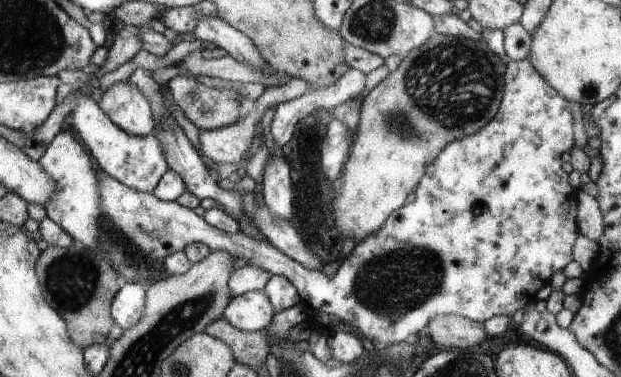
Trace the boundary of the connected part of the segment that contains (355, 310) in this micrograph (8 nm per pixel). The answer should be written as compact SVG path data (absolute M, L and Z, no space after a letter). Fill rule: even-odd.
M508 59L507 67L506 67L506 78L503 79L505 81L506 87L503 90L503 105L499 106L499 111L497 111L497 115L491 119L489 123L481 131L477 131L475 135L470 135L469 137L464 137L463 139L458 140L457 142L451 142L449 146L446 147L445 150L442 151L441 154L438 155L438 159L435 159L435 162L430 163L429 166L426 167L426 173L423 175L423 178L418 183L417 189L414 190L415 193L415 201L409 203L406 206L400 207L398 210L395 210L393 214L390 215L389 218L386 219L386 223L384 224L379 231L375 231L375 234L372 234L370 237L365 237L363 241L360 241L357 246L353 249L353 251L349 254L348 257L345 257L345 260L341 264L341 266L337 269L337 273L333 275L333 277L327 277L325 273L317 269L309 269L309 267L305 267L305 265L301 265L301 263L287 257L282 251L279 251L271 242L267 241L258 241L255 240L243 232L239 231L235 233L235 235L229 235L225 233L225 231L219 231L219 229L215 229L215 227L211 227L210 223L207 223L206 219L203 219L203 216L200 214L200 210L191 210L187 207L181 206L177 204L176 201L168 202L157 199L155 195L151 195L149 192L140 192L134 190L133 188L127 187L119 181L115 181L113 177L109 177L106 173L99 170L95 165L97 170L97 176L99 177L99 207L102 208L103 211L103 220L106 223L106 228L111 230L112 233L117 235L117 239L121 239L121 243L125 245L125 251L127 251L127 255L131 255L131 257L141 257L141 259L149 259L149 261L161 261L165 260L171 254L174 254L177 251L181 251L185 249L185 247L189 246L191 243L203 243L210 247L211 250L215 251L217 249L223 249L223 251L227 251L227 253L231 253L233 257L239 257L239 259L245 259L248 265L255 265L255 267L259 267L259 269L265 269L273 276L283 276L286 277L293 285L295 285L295 289L297 289L299 296L302 298L302 303L305 303L310 311L317 311L323 313L323 315L335 315L338 319L341 319L345 324L349 324L356 330L356 334L363 339L364 342L368 345L372 345L374 348L387 347L387 345L391 345L391 343L397 344L405 341L410 341L414 338L419 331L425 331L427 325L431 322L431 319L435 318L435 315L459 315L466 317L467 319L471 319L471 321L484 323L493 315L506 315L507 317L513 317L516 311L519 309L523 309L525 306L529 305L529 301L536 297L535 293L543 287L543 285L549 284L549 279L553 277L553 273L557 273L557 271L561 271L571 259L571 249L574 249L575 239L579 237L579 233L577 233L577 217L575 217L575 213L577 213L577 197L575 197L575 189L569 185L569 181L567 181L567 173L561 169L561 155L565 153L565 151L569 151L573 147L573 117L571 117L571 111L569 111L569 103L567 103L567 98L561 97L561 93L557 91L554 87L551 87L549 83L546 82L546 79L543 79L542 74L534 67L534 64L530 62L529 59L523 59L521 61L515 61Z

